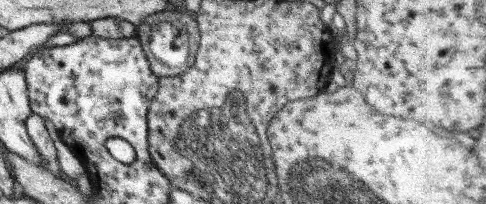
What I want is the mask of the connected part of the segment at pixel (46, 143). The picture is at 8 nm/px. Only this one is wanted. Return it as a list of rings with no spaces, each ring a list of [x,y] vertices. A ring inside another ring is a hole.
[[[31,113],[25,125],[28,135],[42,158],[42,166],[54,175],[60,176],[61,167],[58,161],[58,152],[49,131],[47,131],[46,122],[39,115]]]

